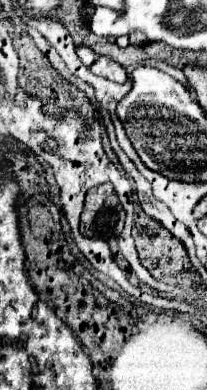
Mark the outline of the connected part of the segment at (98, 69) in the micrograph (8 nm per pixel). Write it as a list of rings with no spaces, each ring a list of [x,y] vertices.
[[[97,57],[97,61],[91,65],[91,71],[95,75],[105,77],[105,79],[115,81],[115,83],[125,83],[127,81],[127,71],[119,63],[111,61],[109,57]]]

